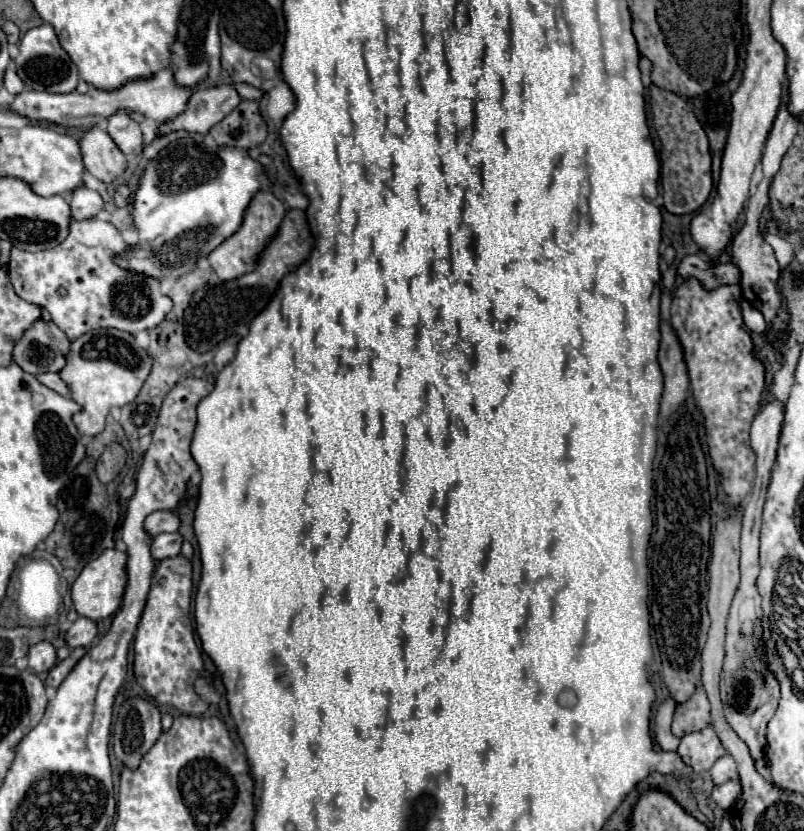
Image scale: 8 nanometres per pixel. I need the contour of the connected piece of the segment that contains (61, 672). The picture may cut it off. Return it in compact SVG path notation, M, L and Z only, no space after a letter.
M77 647L77 649L73 649L71 655L69 655L67 659L59 661L59 663L49 671L49 675L47 675L47 685L51 685L51 687L57 689L57 687L63 683L63 679L69 675L69 671L77 665L77 661L79 661L85 653L87 653L85 647Z

